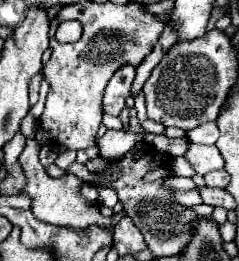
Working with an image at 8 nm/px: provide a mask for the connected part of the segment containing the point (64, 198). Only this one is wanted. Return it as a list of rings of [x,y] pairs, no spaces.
[[[28,139],[26,147],[24,147],[22,155],[20,155],[20,165],[22,165],[24,175],[28,179],[22,195],[30,197],[30,201],[32,201],[30,211],[36,215],[36,219],[40,219],[44,223],[60,225],[60,227],[74,227],[74,229],[82,229],[82,227],[88,227],[92,223],[110,229],[126,216],[126,212],[123,210],[111,217],[102,217],[98,207],[94,207],[90,201],[86,201],[84,197],[78,195],[78,189],[80,189],[82,181],[76,175],[66,175],[62,179],[52,179],[38,161],[38,149],[40,149],[40,143],[36,139]]]

